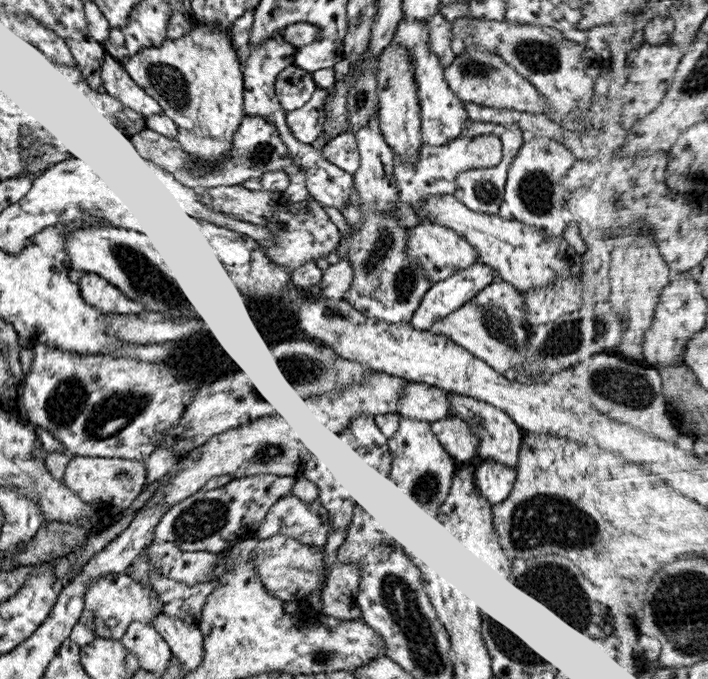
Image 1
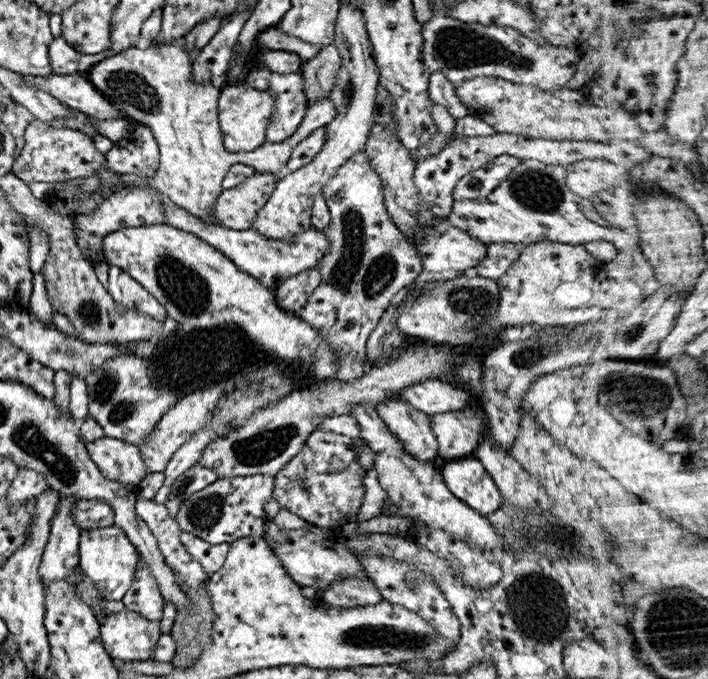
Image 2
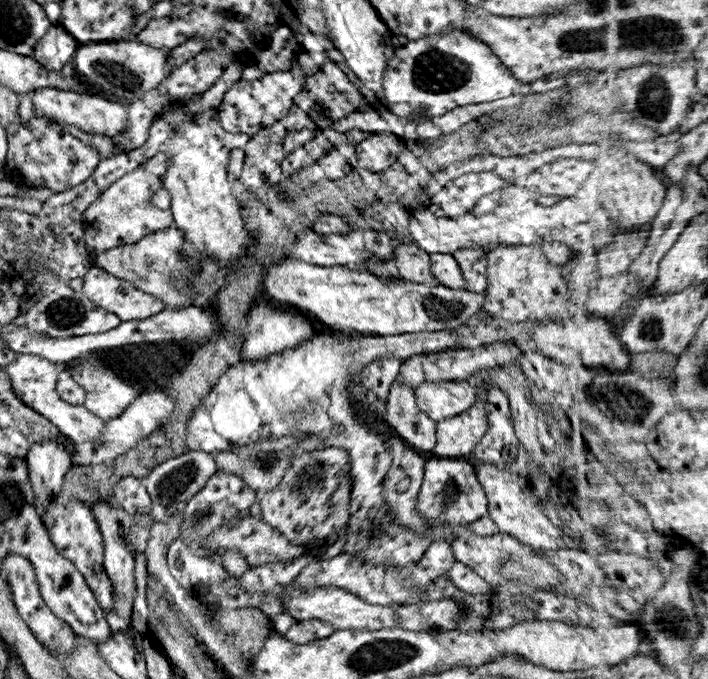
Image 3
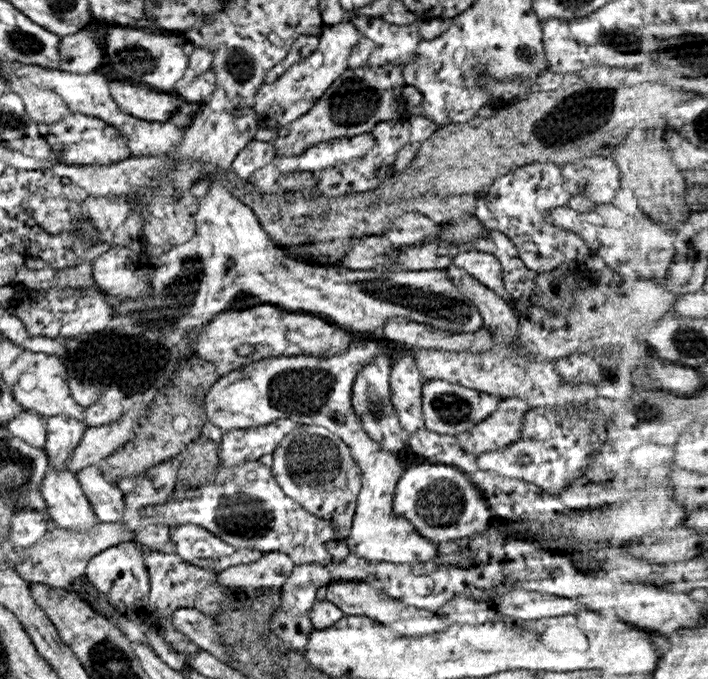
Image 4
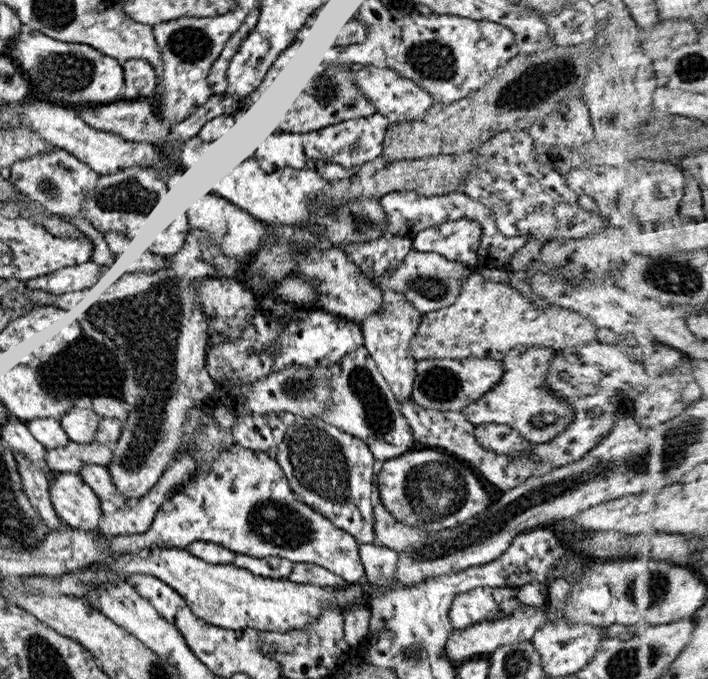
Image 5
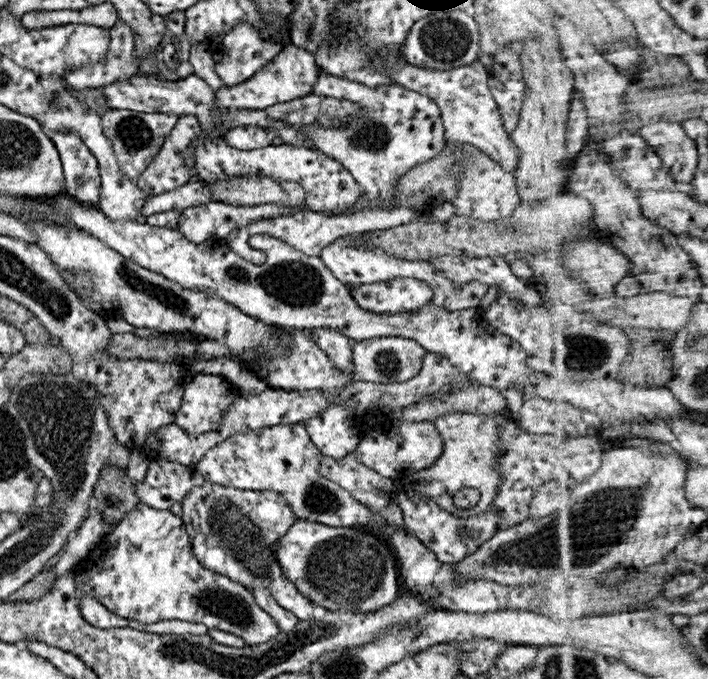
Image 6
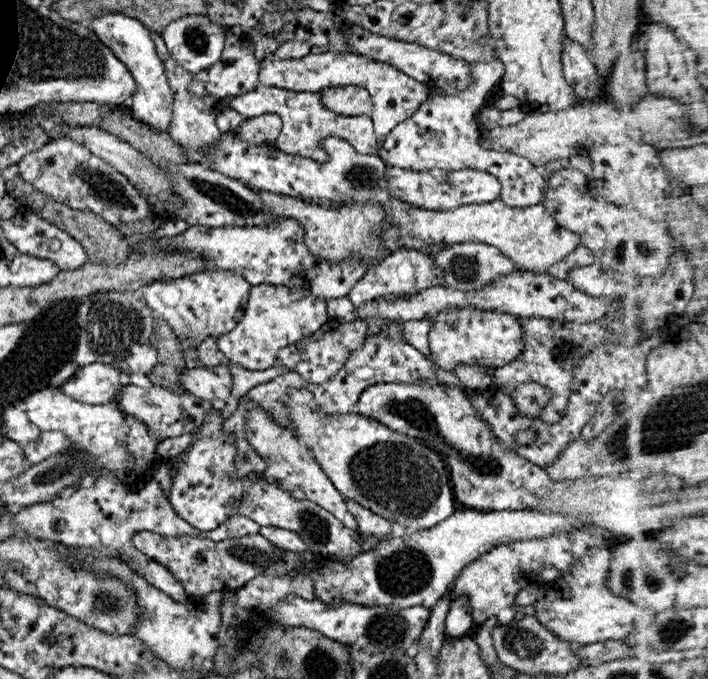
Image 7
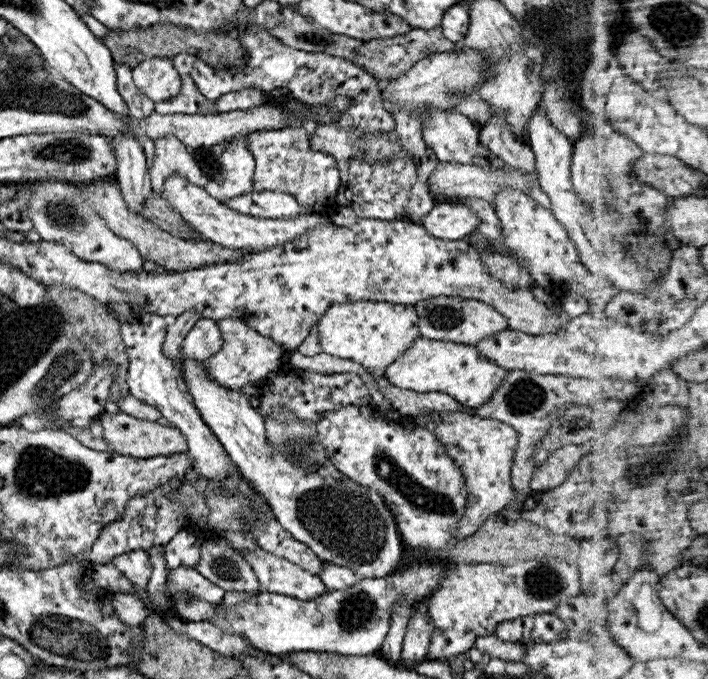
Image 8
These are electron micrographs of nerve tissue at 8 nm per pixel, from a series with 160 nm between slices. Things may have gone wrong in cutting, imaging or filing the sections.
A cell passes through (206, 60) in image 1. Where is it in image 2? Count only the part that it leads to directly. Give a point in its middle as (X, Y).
(153, 87)

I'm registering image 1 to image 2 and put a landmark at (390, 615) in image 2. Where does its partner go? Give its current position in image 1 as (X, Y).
(363, 629)

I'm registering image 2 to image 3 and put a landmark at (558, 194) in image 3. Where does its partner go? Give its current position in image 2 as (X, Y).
(587, 191)

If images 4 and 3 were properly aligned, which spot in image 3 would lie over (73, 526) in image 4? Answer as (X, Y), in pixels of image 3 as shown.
(52, 533)

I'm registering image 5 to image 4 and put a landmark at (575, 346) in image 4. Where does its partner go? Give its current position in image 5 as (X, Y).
(580, 307)

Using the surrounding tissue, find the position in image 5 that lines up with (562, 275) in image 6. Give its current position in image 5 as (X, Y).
(632, 194)

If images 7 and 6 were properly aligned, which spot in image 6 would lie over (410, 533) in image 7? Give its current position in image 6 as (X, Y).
(339, 631)

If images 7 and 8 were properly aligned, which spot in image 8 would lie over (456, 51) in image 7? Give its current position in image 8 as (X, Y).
(433, 95)

